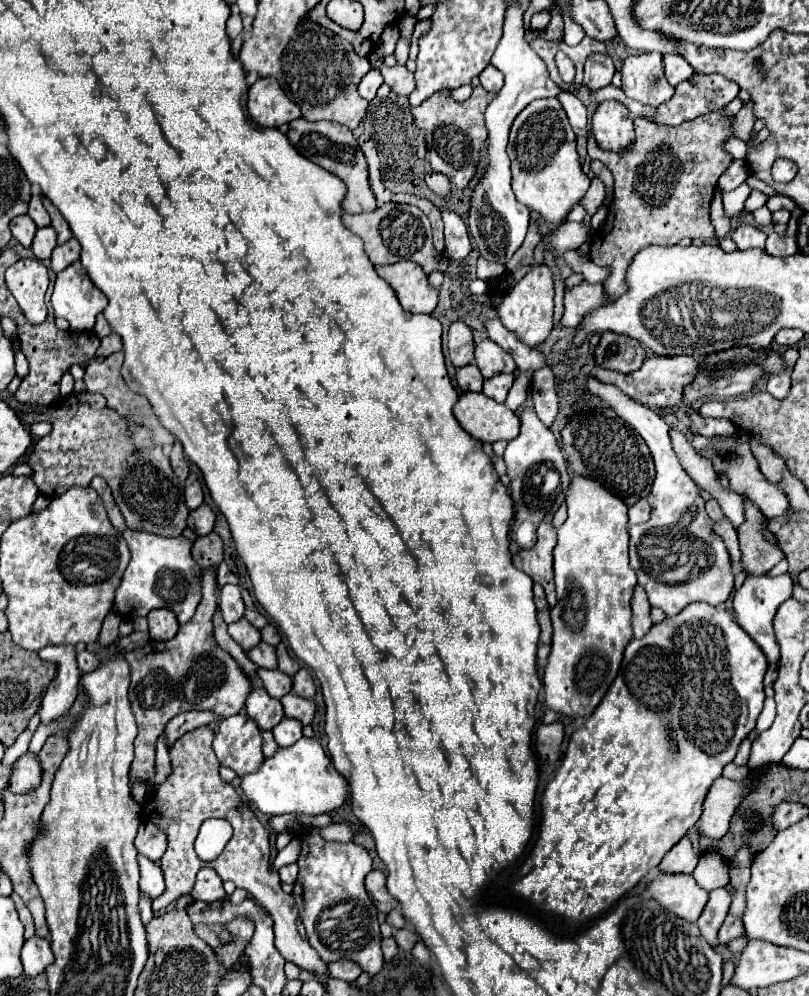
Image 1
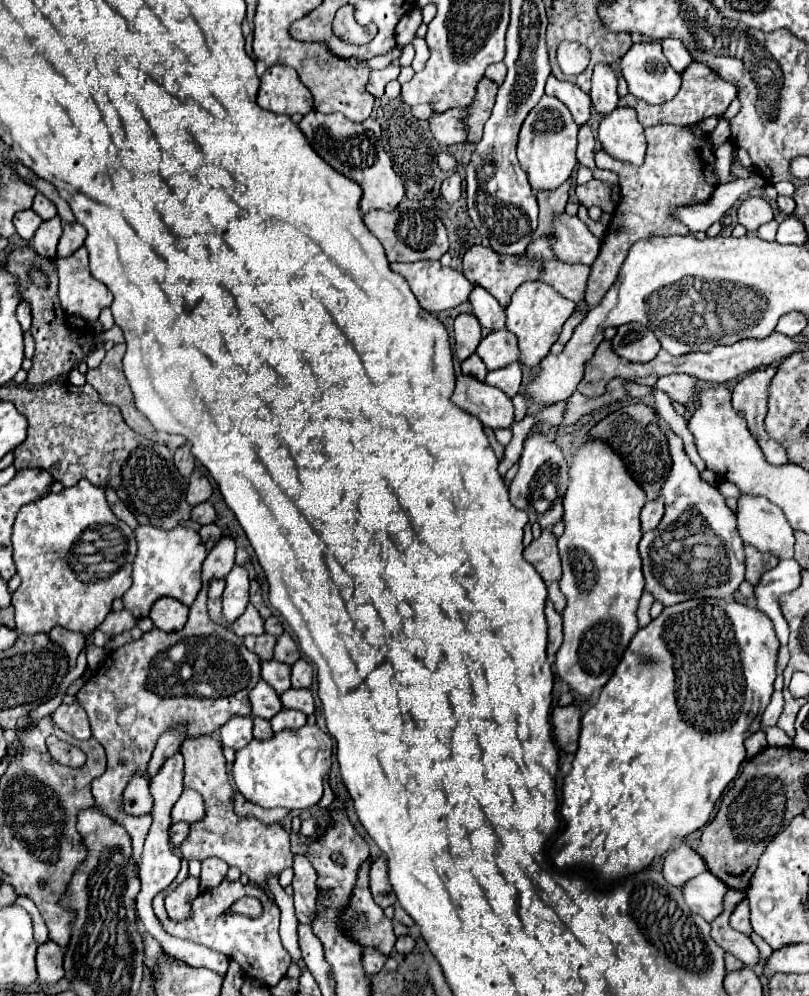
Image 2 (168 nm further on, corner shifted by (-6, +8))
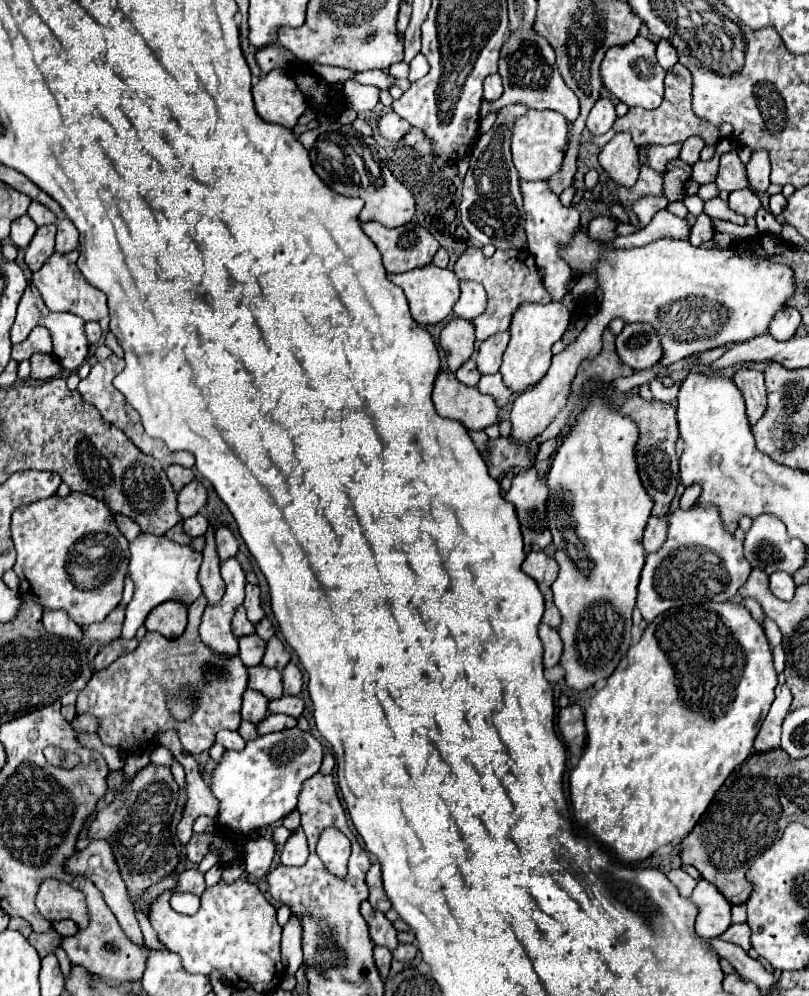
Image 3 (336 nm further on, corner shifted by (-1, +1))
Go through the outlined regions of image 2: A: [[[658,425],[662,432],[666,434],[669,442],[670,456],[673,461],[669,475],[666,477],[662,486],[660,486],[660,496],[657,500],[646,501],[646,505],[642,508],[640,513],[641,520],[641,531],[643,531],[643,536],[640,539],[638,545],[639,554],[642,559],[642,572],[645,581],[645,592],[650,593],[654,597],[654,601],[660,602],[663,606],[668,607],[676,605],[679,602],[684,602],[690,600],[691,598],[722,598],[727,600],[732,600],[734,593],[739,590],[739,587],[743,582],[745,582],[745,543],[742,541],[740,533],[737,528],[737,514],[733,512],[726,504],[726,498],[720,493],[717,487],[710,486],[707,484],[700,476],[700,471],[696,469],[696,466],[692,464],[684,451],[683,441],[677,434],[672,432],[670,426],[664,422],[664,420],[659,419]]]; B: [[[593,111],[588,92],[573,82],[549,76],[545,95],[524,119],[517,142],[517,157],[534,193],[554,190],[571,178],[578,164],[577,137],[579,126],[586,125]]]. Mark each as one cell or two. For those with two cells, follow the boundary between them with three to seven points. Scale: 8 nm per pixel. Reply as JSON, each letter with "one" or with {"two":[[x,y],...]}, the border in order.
{"A":{"two":[[661,496],[664,512],[660,523],[652,530],[643,533]]},"B":{"two":[[545,95],[551,95],[559,99],[567,107],[572,119],[579,125]]}}

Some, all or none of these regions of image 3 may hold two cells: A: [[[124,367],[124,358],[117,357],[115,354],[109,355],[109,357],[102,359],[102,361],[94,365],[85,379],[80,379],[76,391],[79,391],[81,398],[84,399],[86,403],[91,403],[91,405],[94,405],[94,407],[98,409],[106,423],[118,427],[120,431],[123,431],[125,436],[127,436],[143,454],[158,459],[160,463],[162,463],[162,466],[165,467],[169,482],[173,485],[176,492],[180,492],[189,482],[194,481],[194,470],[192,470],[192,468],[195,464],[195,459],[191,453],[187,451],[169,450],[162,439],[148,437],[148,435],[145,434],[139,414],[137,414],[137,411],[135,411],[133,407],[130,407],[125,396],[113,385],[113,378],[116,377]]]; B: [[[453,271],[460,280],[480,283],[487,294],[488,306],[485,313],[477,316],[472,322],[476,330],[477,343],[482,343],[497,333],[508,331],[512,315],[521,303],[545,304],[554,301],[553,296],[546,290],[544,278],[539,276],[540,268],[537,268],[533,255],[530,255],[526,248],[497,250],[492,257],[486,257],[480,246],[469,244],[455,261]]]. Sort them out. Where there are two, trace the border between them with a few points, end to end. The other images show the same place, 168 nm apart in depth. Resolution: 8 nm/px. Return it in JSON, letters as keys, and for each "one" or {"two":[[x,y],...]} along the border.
{"A":{"two":[[165,467],[178,463],[191,468]]},"B":"one"}

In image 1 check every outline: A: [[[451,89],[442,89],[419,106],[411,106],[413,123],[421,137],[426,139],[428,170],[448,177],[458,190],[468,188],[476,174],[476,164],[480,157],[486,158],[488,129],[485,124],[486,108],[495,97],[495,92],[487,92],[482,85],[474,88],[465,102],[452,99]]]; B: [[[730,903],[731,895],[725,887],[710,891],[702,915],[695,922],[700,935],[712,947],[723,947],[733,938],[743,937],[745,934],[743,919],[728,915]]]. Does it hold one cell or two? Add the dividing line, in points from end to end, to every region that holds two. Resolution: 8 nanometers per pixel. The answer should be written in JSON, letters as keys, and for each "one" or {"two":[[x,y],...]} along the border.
{"A":"one","B":{"two":[[727,914],[717,932],[716,938],[720,946]]}}

